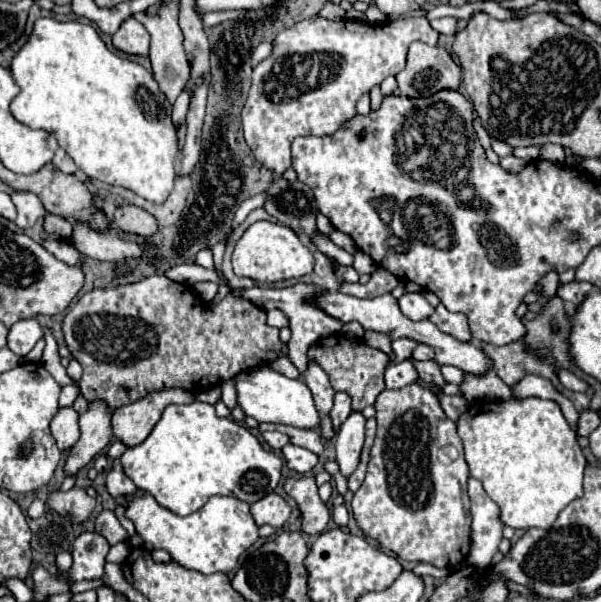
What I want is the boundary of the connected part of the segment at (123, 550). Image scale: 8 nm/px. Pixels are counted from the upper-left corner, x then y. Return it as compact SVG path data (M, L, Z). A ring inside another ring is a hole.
M119 542L119 544L111 546L111 550L109 550L109 554L107 554L107 562L117 562L117 564L121 564L121 562L127 558L127 554L129 554L129 548Z

